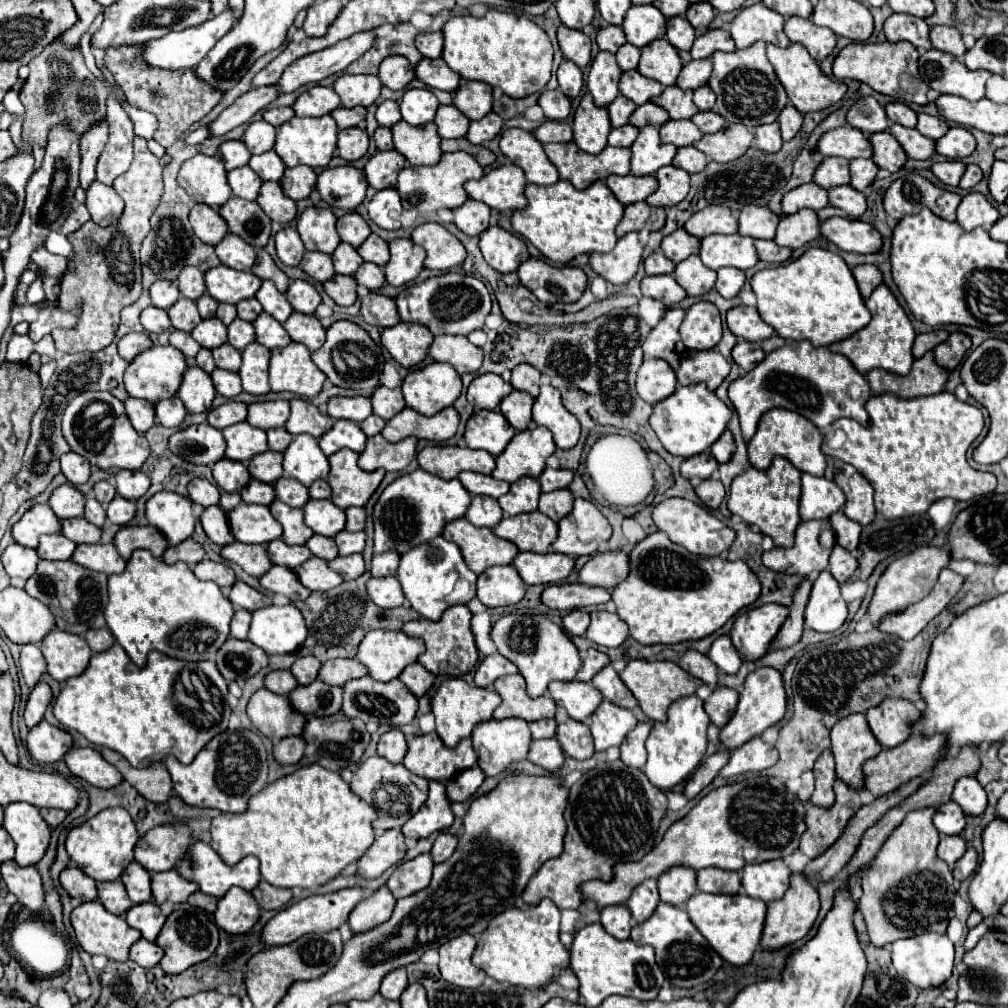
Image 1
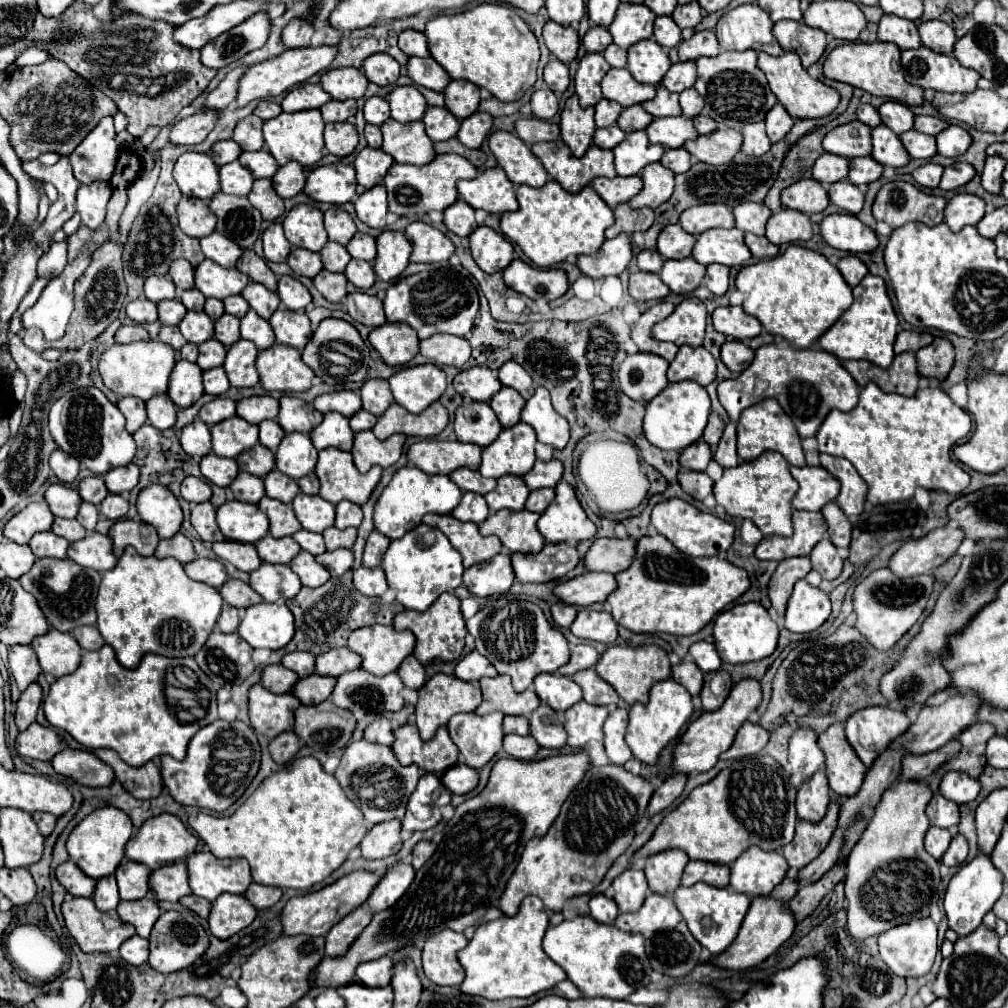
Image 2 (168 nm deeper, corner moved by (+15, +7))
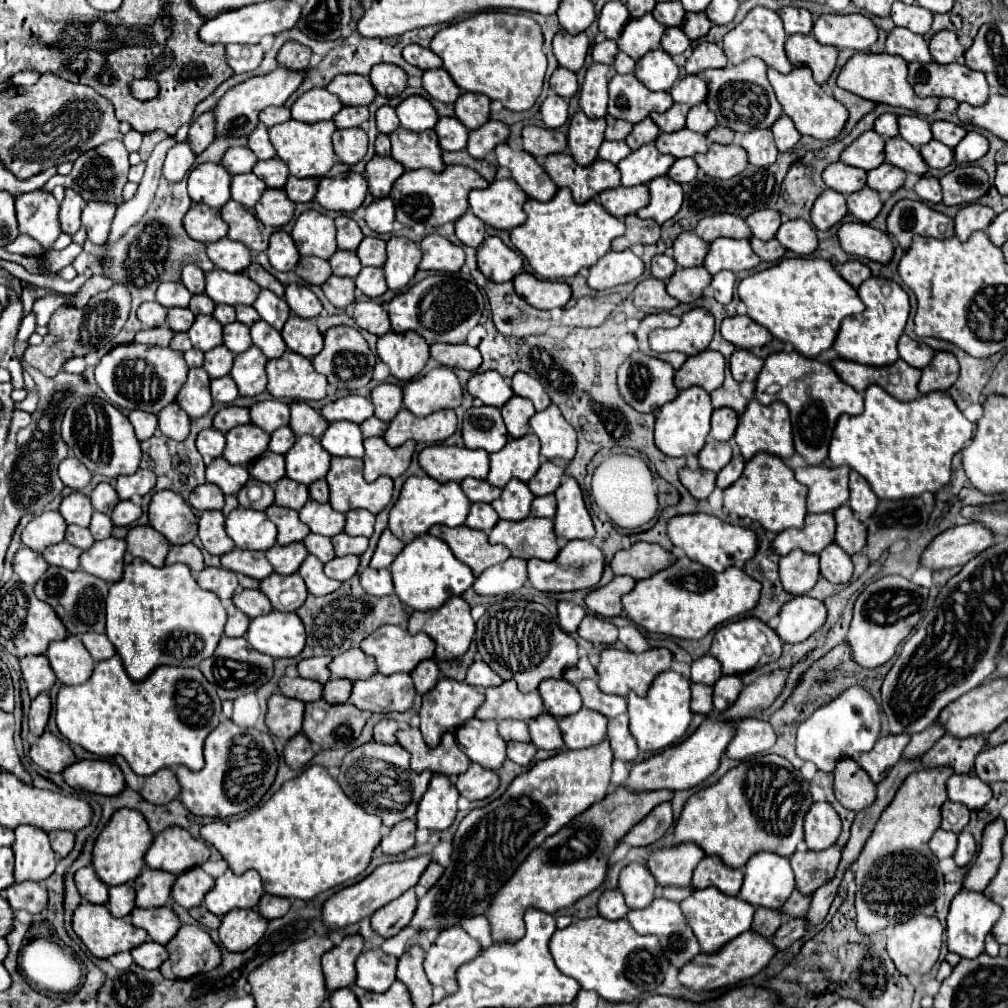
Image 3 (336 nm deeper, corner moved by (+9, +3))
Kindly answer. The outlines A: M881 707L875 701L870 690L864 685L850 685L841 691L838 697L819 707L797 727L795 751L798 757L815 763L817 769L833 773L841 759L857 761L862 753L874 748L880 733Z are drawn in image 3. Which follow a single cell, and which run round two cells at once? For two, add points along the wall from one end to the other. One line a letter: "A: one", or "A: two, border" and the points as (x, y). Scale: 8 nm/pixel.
A: one

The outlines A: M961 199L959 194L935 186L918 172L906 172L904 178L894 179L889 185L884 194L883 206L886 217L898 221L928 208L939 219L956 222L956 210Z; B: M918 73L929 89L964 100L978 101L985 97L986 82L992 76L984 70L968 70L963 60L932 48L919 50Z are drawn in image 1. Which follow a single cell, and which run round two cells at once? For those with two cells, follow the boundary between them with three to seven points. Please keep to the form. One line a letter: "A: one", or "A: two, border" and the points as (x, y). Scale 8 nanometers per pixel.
A: one
B: one

